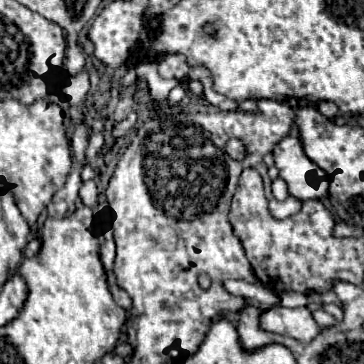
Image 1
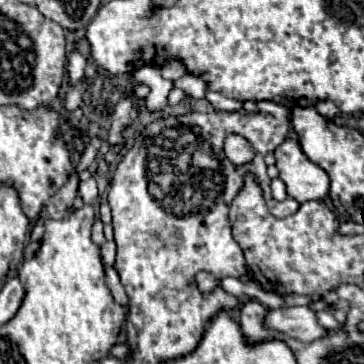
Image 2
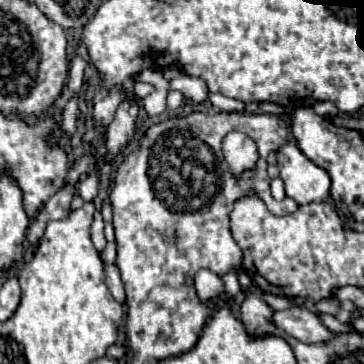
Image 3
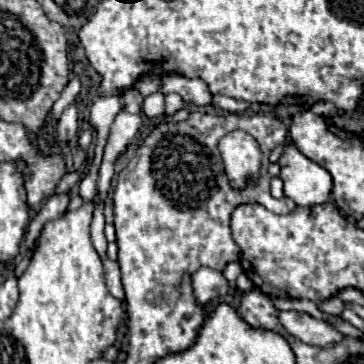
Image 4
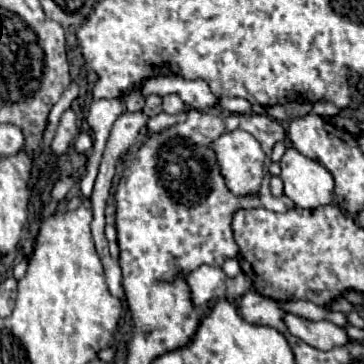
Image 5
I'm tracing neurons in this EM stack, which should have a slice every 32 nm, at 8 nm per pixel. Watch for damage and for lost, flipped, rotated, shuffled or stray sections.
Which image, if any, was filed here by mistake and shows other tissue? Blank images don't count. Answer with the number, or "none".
none

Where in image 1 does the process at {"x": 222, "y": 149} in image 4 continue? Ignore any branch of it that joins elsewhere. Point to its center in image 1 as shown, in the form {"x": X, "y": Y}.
{"x": 237, "y": 150}

